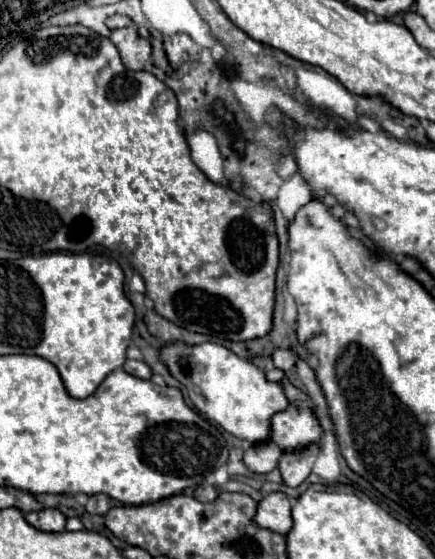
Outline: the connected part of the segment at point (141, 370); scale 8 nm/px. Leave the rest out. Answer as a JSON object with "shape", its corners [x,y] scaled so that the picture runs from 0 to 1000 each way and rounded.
{"shape":[[[294,642],[285,649],[285,664],[322,674],[322,678],[345,678],[349,674],[349,660],[331,649],[331,646],[308,646],[308,642]]]}

